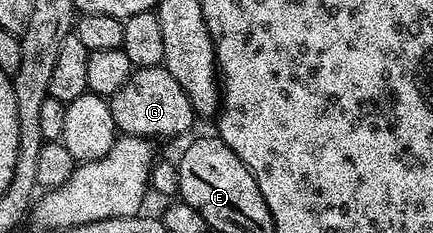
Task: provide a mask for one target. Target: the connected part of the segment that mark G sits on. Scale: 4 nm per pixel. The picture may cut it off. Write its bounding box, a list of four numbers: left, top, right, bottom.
[108,66,196,138]

